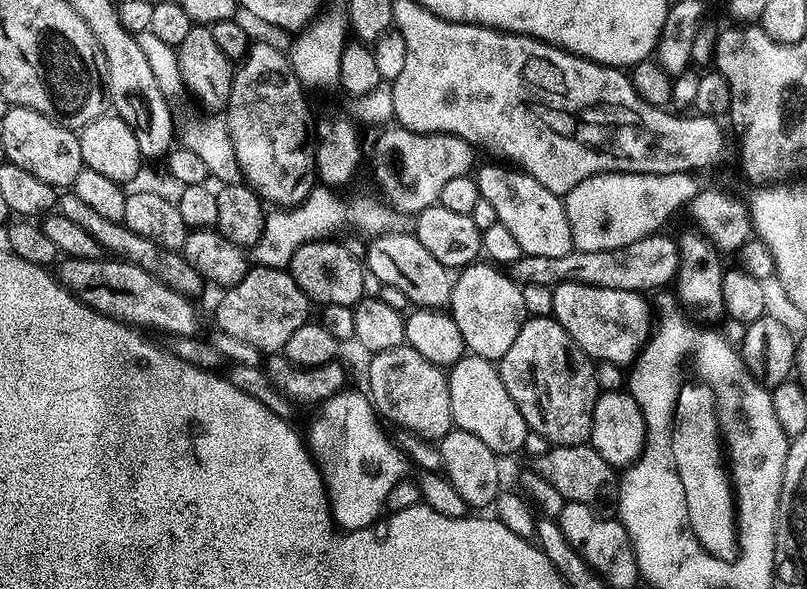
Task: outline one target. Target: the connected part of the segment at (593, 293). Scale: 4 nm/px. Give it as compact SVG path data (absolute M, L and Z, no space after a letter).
M558 284L552 289L552 316L570 334L588 359L617 366L628 366L644 351L654 328L648 304L639 292L606 290L585 284Z

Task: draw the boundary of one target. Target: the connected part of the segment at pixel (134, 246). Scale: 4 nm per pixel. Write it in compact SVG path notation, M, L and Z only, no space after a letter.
M71 190L65 191L59 197L58 212L59 215L78 222L78 226L82 226L84 232L89 232L100 243L100 247L105 253L124 260L126 263L141 267L146 274L152 275L158 282L169 287L170 290L176 291L182 296L196 298L196 295L203 288L206 288L204 277L198 274L198 270L194 270L192 263L180 252L171 252L154 242L150 242L148 238L142 238L138 234L134 234L134 230L130 230L123 223L110 222L106 218L102 218L100 214L90 210L90 206L86 206Z

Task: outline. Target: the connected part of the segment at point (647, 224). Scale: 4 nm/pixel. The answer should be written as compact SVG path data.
M604 173L584 179L564 196L573 247L581 252L621 248L653 235L674 210L689 203L700 191L700 185L694 179L691 173L662 176Z

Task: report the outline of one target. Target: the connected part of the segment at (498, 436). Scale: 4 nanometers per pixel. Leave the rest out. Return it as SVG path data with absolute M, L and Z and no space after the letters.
M466 354L447 373L447 378L452 422L457 429L474 434L497 454L503 453L502 451L512 452L521 447L529 426L510 398L506 386L502 386L500 369L493 361Z

